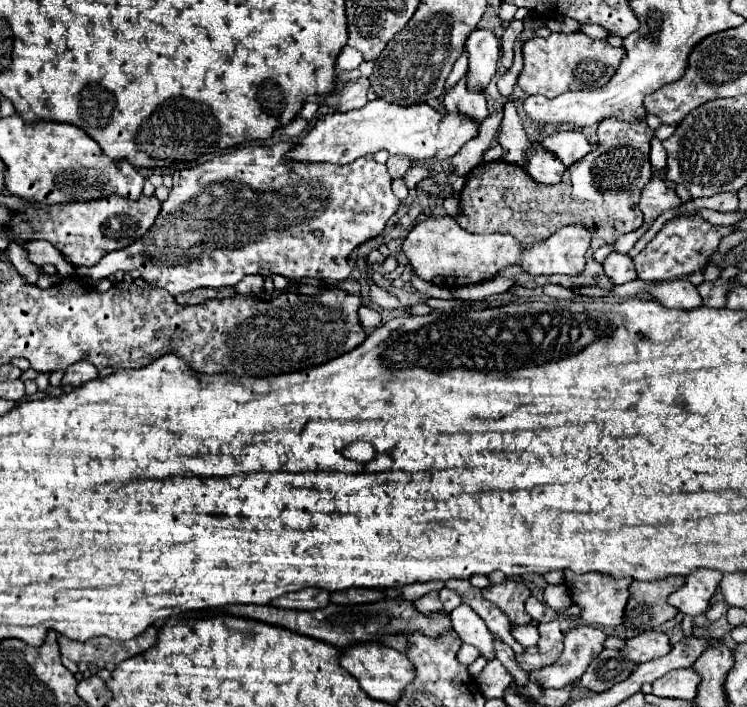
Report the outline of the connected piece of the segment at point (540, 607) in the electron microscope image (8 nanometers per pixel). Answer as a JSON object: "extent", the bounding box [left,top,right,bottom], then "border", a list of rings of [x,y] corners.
{"extent":[526,597,544,621],"border":[[[530,597],[530,599],[526,601],[526,611],[532,615],[534,621],[542,621],[542,617],[544,617],[544,609],[544,603],[540,603],[536,597]]]}

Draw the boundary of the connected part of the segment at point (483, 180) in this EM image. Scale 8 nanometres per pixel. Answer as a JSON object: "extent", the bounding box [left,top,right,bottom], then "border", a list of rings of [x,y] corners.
{"extent":[458,119,654,291],"border":[[[604,119],[598,125],[598,147],[592,153],[588,153],[584,159],[580,159],[578,163],[570,165],[564,171],[562,181],[556,185],[536,183],[520,165],[496,163],[496,161],[494,163],[480,163],[478,167],[474,167],[470,171],[470,177],[468,177],[462,193],[460,193],[462,213],[458,217],[458,225],[470,233],[508,233],[508,235],[514,235],[520,243],[532,245],[532,243],[552,235],[560,227],[566,227],[568,223],[580,223],[592,231],[592,243],[590,243],[590,249],[586,253],[586,269],[578,277],[578,285],[566,285],[566,287],[572,287],[572,289],[598,287],[598,289],[612,291],[616,285],[612,285],[612,281],[606,279],[604,271],[594,271],[592,253],[600,245],[614,243],[620,235],[636,231],[642,225],[644,215],[642,215],[638,203],[640,203],[642,189],[652,179],[652,165],[648,159],[652,137],[654,137],[654,131],[646,125],[646,121],[626,123],[620,119]]]}

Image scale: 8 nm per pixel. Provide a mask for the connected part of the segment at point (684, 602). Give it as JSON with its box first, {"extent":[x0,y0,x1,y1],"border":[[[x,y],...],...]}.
{"extent":[668,569,722,615],"border":[[[696,569],[686,575],[684,585],[668,597],[668,603],[686,615],[700,615],[708,609],[710,599],[722,579],[720,571]]]}

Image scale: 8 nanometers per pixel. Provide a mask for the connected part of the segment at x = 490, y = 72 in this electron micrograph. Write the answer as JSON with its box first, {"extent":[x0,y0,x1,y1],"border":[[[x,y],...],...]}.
{"extent":[466,29,500,91],"border":[[[476,29],[466,41],[468,73],[466,83],[470,91],[482,91],[496,75],[496,63],[500,59],[500,45],[494,33]]]}

